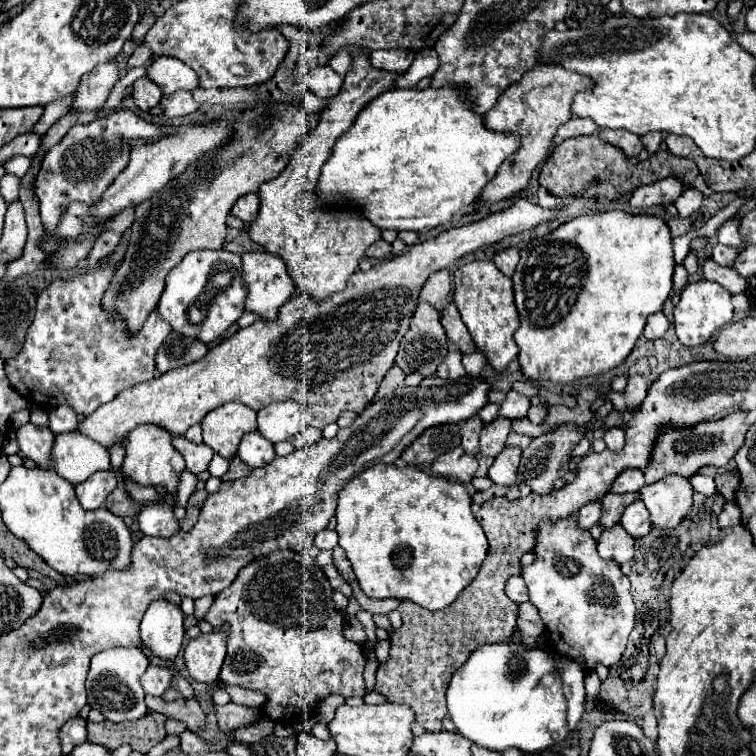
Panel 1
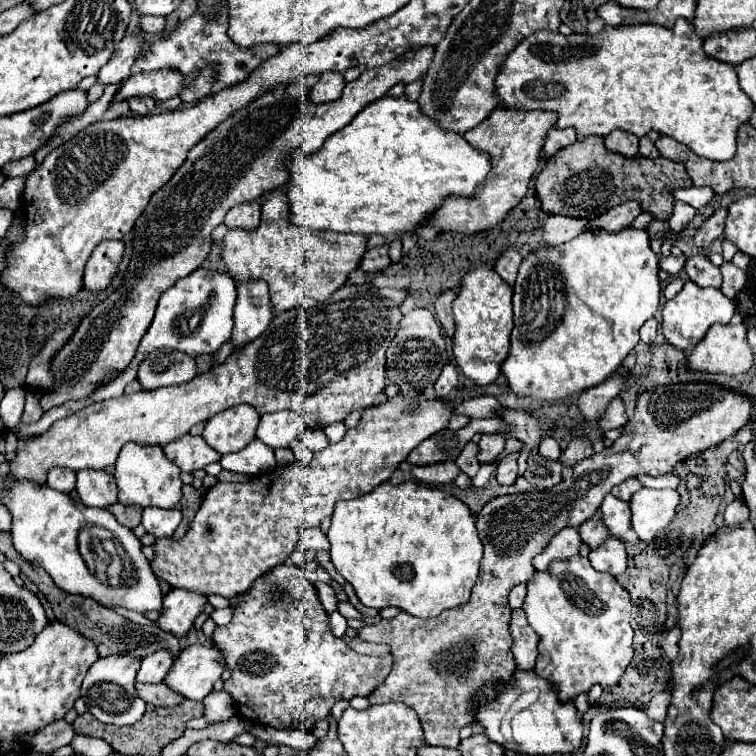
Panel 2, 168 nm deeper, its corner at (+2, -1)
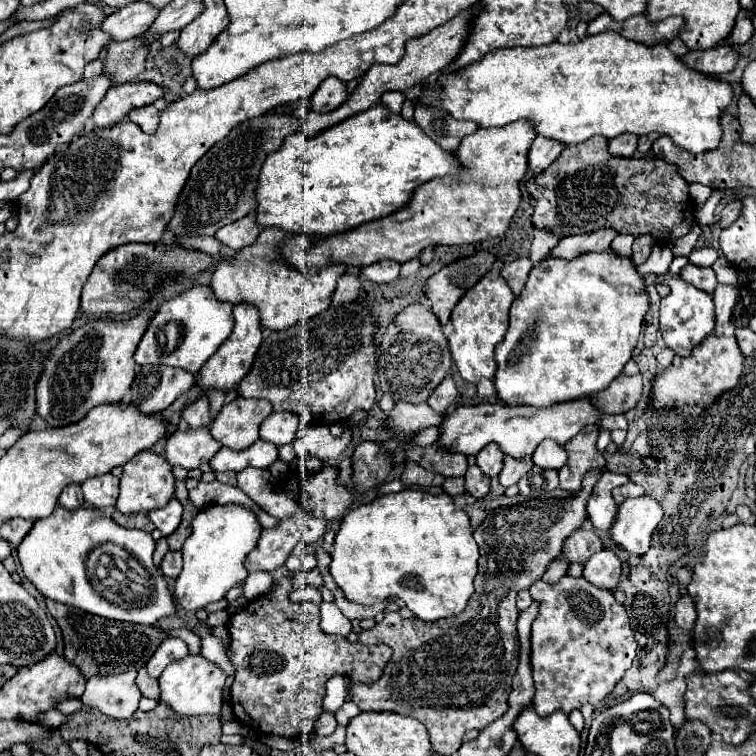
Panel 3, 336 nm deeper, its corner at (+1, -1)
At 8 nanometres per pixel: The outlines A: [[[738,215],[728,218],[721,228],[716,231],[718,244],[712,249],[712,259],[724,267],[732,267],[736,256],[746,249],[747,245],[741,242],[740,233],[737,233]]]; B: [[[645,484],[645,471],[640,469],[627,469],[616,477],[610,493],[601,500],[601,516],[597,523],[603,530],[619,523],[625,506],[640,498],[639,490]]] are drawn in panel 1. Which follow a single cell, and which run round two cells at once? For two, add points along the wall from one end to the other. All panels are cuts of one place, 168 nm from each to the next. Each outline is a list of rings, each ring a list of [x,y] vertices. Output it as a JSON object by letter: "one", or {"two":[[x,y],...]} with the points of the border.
{"A":{"two":[[718,243],[723,243],[730,248],[739,248],[743,243]]},"B":{"two":[[610,492],[624,493],[638,492]]}}

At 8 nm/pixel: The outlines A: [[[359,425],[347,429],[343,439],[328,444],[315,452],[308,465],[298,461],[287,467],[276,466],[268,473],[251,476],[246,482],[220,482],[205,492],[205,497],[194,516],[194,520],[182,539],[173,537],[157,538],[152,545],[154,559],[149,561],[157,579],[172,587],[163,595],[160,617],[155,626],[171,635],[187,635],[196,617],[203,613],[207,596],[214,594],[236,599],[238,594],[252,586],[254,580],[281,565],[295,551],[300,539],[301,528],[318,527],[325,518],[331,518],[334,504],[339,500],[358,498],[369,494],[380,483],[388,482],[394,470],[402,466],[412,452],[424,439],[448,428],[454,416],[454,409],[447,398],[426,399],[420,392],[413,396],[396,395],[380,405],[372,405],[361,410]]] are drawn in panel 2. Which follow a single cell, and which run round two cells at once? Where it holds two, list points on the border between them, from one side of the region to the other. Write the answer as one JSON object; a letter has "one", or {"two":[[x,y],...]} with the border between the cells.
{"A":{"two":[[172,588],[184,588],[206,596]]}}

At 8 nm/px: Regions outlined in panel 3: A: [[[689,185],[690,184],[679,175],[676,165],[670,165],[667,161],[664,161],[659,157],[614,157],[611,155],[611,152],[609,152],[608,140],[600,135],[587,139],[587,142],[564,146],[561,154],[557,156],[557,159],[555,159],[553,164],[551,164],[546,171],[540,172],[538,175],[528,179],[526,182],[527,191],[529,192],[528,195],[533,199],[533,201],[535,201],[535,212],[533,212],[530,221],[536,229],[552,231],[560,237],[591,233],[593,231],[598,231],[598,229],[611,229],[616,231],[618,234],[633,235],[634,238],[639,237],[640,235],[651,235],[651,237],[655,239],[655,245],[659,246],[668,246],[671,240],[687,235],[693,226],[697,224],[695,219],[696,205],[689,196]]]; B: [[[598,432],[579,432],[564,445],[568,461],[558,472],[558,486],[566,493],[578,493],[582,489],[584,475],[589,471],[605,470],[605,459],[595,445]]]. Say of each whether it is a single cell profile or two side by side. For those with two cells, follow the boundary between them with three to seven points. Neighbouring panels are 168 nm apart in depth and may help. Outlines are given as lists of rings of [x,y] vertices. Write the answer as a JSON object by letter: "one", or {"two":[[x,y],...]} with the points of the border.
{"A":"one","B":"one"}

